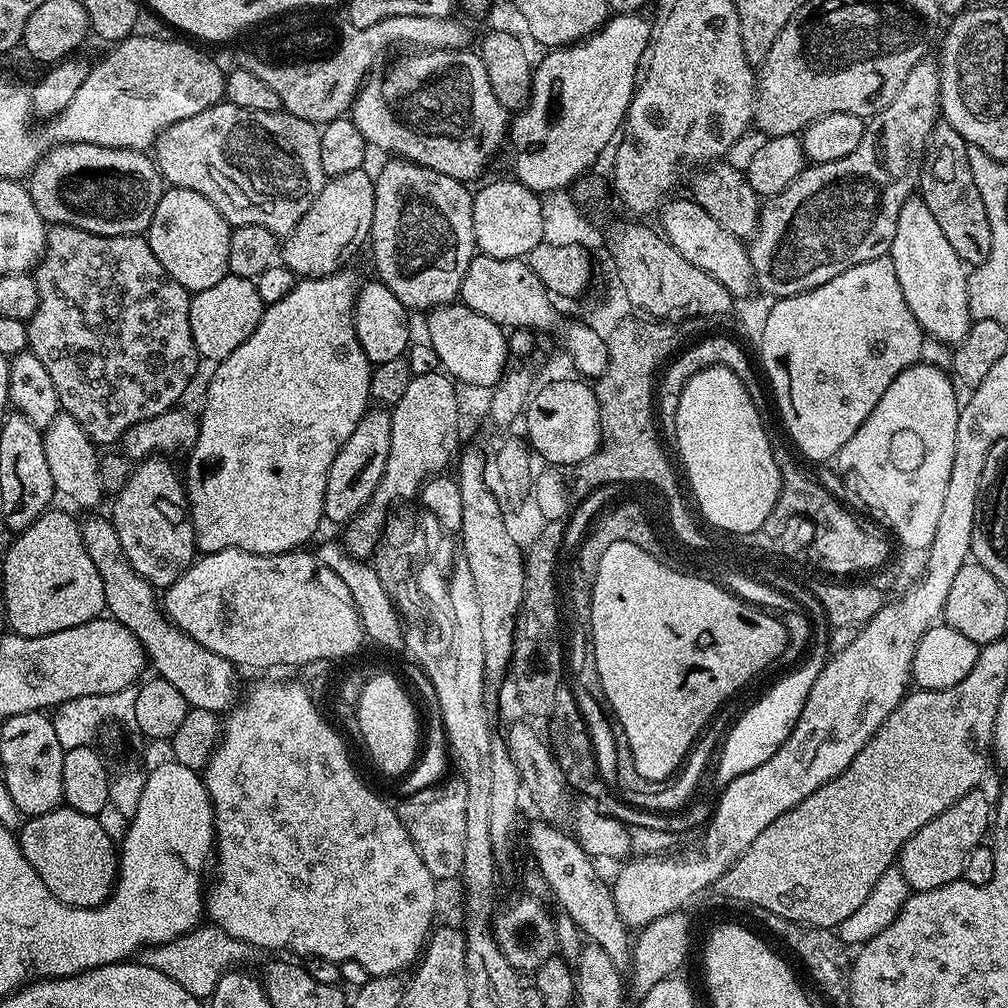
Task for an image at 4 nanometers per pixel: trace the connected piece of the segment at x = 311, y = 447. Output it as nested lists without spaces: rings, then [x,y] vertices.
[[[348,270],[333,272],[331,276],[310,276],[307,278],[297,279],[294,290],[290,294],[286,294],[286,298],[282,298],[278,302],[267,305],[264,310],[264,316],[258,322],[258,326],[254,330],[254,334],[250,334],[250,338],[246,338],[246,342],[242,342],[242,346],[238,346],[238,350],[234,350],[234,354],[230,354],[225,360],[219,361],[215,365],[216,368],[212,372],[212,377],[208,380],[208,389],[204,392],[204,409],[199,409],[198,419],[200,421],[200,433],[196,439],[196,444],[191,452],[187,453],[188,460],[188,476],[186,472],[186,491],[188,494],[188,515],[194,526],[194,534],[196,535],[196,547],[201,553],[221,552],[227,548],[241,548],[250,554],[282,554],[283,552],[294,552],[305,547],[304,544],[316,531],[319,530],[320,524],[324,520],[324,495],[326,494],[326,478],[330,474],[330,462],[334,462],[334,458],[342,450],[342,446],[346,442],[346,438],[350,438],[350,434],[354,434],[354,426],[358,426],[358,422],[364,417],[365,412],[370,407],[370,378],[372,377],[373,365],[369,364],[366,354],[362,350],[362,346],[358,342],[358,334],[354,326],[353,312],[356,311],[356,293],[358,291],[358,280],[348,273]]]

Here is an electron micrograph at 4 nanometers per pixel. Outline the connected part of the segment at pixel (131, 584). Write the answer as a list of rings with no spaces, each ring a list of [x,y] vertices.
[[[100,514],[89,515],[92,517],[88,521],[86,519],[83,521],[80,533],[84,539],[86,550],[90,554],[90,560],[94,562],[94,566],[102,578],[104,607],[107,615],[122,626],[126,626],[139,638],[151,667],[152,664],[156,667],[155,675],[161,680],[170,682],[170,686],[175,686],[178,694],[182,694],[182,698],[186,698],[189,708],[210,710],[217,714],[227,713],[238,700],[238,692],[236,696],[237,669],[226,658],[222,658],[222,654],[214,654],[214,650],[206,650],[206,646],[194,642],[194,638],[190,638],[181,628],[162,614],[158,607],[157,589],[153,588],[150,582],[146,582],[146,578],[139,576],[134,570],[134,566],[130,566],[130,558],[126,558],[126,550],[122,550],[122,542],[118,542],[118,534],[114,530],[111,519],[104,517],[103,520],[102,517],[96,515]]]

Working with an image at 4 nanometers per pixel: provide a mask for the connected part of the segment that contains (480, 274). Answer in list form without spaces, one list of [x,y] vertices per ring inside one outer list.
[[[483,254],[473,256],[466,270],[466,278],[462,278],[459,299],[470,310],[474,310],[474,314],[490,318],[490,322],[505,330],[531,328],[533,332],[543,334],[560,320],[552,305],[553,297],[538,278],[538,274],[534,274],[532,267],[523,259],[499,260]]]

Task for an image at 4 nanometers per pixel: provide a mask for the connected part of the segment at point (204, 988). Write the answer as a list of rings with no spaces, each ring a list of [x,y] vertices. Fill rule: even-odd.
[[[197,926],[192,931],[171,940],[168,944],[154,944],[142,952],[143,963],[154,970],[162,970],[182,990],[194,994],[200,1000],[207,1001],[214,994],[218,982],[225,972],[235,969],[242,960],[248,960],[254,955],[252,945],[226,934],[215,926]]]

